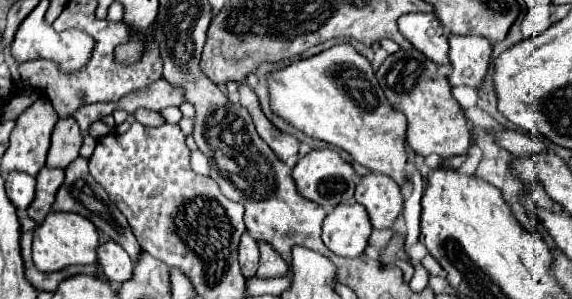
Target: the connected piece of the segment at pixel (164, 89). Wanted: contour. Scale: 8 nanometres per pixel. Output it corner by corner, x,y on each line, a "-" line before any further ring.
159,79
159,81
151,83
149,87
141,89
141,91
125,95
115,105
121,107
121,109
125,109
127,113
133,113
139,107
145,107
145,109
151,109
151,111
161,111
161,109
165,109
169,105
177,107
181,103
183,103
181,91
175,89
175,87
171,87
165,79

